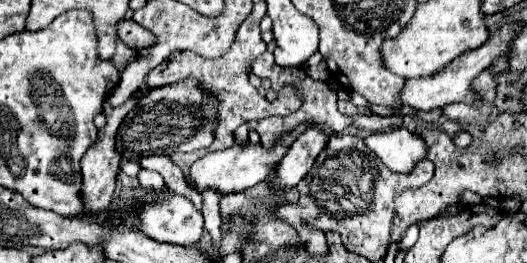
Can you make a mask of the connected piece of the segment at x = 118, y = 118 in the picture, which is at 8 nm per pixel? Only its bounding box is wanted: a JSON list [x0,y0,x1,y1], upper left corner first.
[81,93,139,215]

